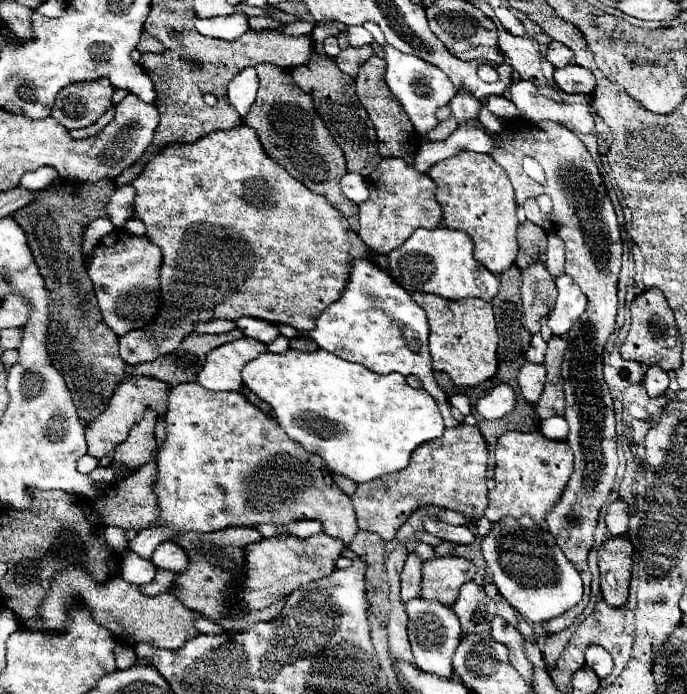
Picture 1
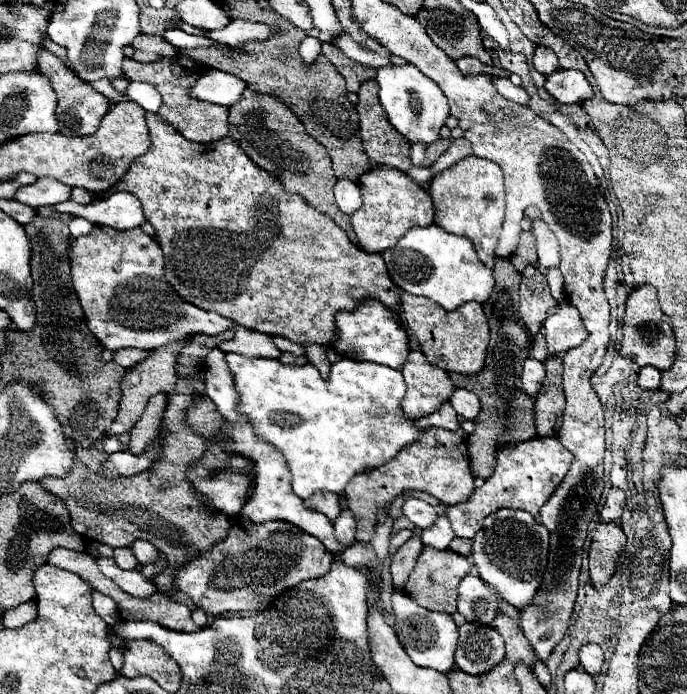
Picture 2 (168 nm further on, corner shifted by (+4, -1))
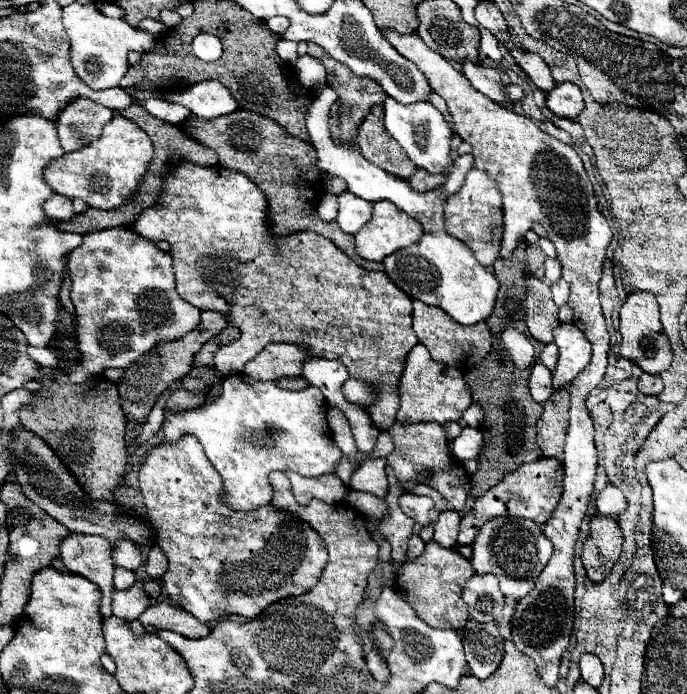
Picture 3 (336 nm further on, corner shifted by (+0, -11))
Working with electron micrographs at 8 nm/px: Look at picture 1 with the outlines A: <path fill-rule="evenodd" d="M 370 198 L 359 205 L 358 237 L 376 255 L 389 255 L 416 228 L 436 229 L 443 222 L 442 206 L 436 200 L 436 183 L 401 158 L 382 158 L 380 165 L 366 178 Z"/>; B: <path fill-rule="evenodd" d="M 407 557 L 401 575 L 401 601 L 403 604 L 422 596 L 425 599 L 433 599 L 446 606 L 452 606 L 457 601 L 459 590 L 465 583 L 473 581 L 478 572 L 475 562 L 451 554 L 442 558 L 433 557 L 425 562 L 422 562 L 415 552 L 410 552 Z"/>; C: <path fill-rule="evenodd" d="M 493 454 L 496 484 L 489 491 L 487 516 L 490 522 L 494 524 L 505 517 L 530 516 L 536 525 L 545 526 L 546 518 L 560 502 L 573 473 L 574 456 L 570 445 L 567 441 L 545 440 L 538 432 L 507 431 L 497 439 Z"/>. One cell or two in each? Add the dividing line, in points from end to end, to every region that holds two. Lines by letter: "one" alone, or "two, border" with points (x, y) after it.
A: one
B: two, border (423, 562), (421, 564), (421, 595)
C: one

